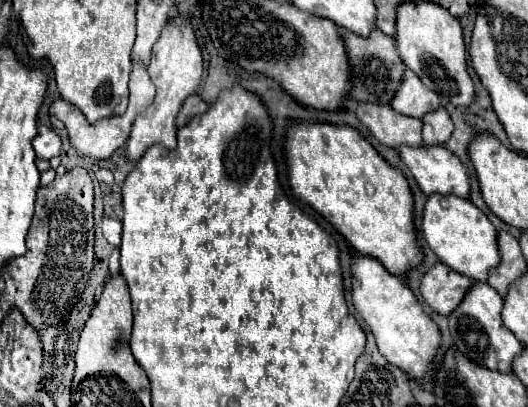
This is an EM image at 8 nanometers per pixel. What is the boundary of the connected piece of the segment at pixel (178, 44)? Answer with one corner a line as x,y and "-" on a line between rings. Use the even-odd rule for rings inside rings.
176,16
172,18
170,24
164,26
162,36
152,48
148,74
156,86
156,96
154,96
152,106
142,116
138,116
132,124
132,132
126,142
126,160
130,164
138,164
142,154
154,144
164,144
170,150
176,148
176,114
180,112
184,100
196,92
202,80
202,52
196,44
188,18

